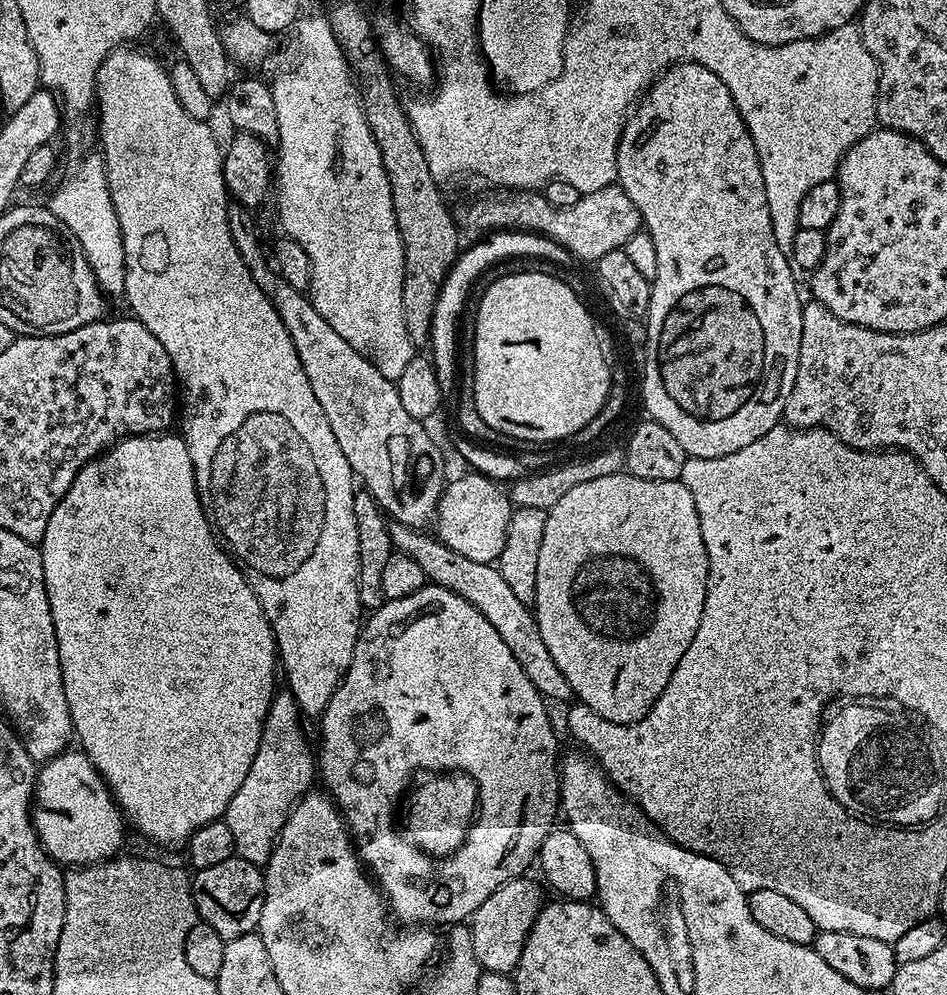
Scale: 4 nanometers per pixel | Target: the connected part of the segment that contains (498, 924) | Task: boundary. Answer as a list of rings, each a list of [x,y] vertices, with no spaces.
[[[528,879],[506,882],[498,890],[494,890],[494,894],[490,894],[490,898],[486,898],[486,902],[482,902],[482,906],[478,906],[478,910],[472,915],[470,927],[474,954],[483,971],[505,974],[516,971],[516,963],[524,949],[524,939],[528,937],[528,932],[542,909],[540,888]]]

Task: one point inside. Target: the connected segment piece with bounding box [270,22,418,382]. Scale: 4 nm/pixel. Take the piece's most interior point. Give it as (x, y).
(333, 194)

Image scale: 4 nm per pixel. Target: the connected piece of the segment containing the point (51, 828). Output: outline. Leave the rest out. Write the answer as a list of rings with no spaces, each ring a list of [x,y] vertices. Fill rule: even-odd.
[[[72,751],[43,761],[30,811],[40,845],[52,860],[61,866],[87,866],[111,860],[123,849],[126,821],[87,754]]]

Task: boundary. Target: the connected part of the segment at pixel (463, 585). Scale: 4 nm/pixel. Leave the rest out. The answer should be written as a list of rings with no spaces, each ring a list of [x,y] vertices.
[[[393,519],[388,523],[388,533],[393,549],[412,556],[414,562],[422,566],[425,577],[431,583],[449,588],[454,594],[469,600],[480,611],[482,618],[486,618],[486,622],[490,622],[490,626],[498,630],[502,642],[510,646],[510,654],[518,658],[518,666],[526,670],[526,678],[534,682],[541,696],[564,698],[566,694],[569,695],[569,677],[554,662],[546,642],[542,642],[542,630],[536,621],[535,611],[510,591],[510,585],[502,579],[500,569],[495,563],[470,562],[470,558],[462,558],[462,554],[447,548],[435,535],[399,524]]]

